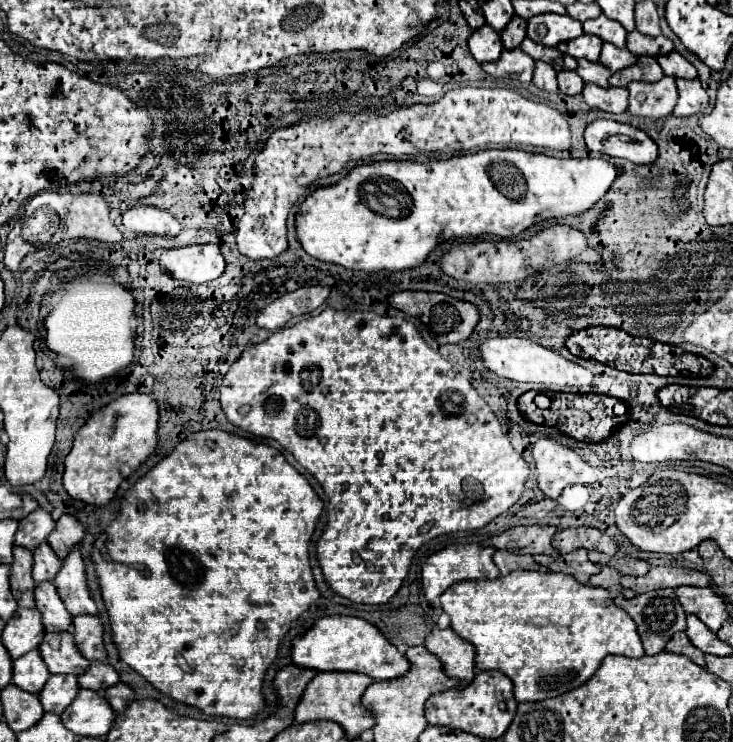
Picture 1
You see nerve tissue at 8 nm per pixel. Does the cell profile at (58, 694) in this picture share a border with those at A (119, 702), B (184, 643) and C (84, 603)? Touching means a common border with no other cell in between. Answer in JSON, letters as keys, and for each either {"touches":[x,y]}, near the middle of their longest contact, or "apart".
{"A":"apart","B":"apart","C":"apart"}

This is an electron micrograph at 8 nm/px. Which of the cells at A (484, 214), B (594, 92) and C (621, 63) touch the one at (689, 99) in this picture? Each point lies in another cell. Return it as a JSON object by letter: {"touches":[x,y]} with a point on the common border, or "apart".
{"A":"apart","B":"apart","C":"apart"}

